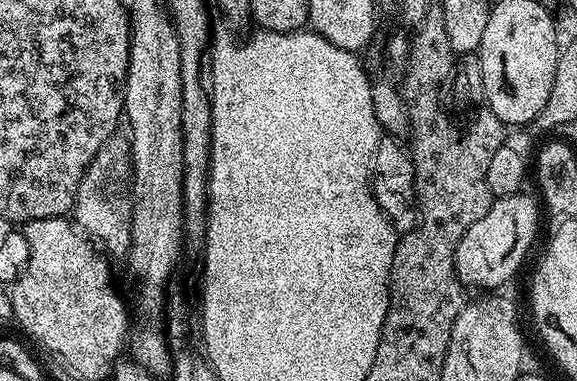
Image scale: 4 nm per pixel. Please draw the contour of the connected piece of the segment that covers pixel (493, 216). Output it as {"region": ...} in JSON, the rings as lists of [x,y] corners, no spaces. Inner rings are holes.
{"region":[[[519,192],[512,197],[495,198],[490,211],[462,235],[456,248],[456,276],[461,285],[482,289],[478,291],[496,291],[519,271],[536,237],[536,220],[540,217],[535,203],[524,196]]]}

